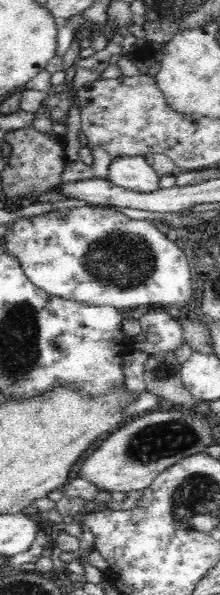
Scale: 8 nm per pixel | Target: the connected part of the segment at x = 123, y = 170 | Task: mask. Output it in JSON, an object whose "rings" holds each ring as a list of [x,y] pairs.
{"rings":[[[142,156],[112,159],[107,179],[132,192],[150,193],[160,189],[160,175]]]}

